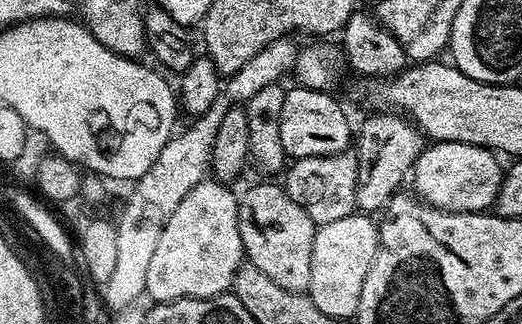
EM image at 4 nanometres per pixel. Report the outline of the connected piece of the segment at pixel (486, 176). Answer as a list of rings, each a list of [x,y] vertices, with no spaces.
[[[431,142],[424,145],[421,156],[415,162],[414,193],[428,206],[448,210],[454,214],[478,214],[492,209],[497,200],[497,188],[501,186],[504,167],[499,166],[496,151],[483,146],[460,142]]]

